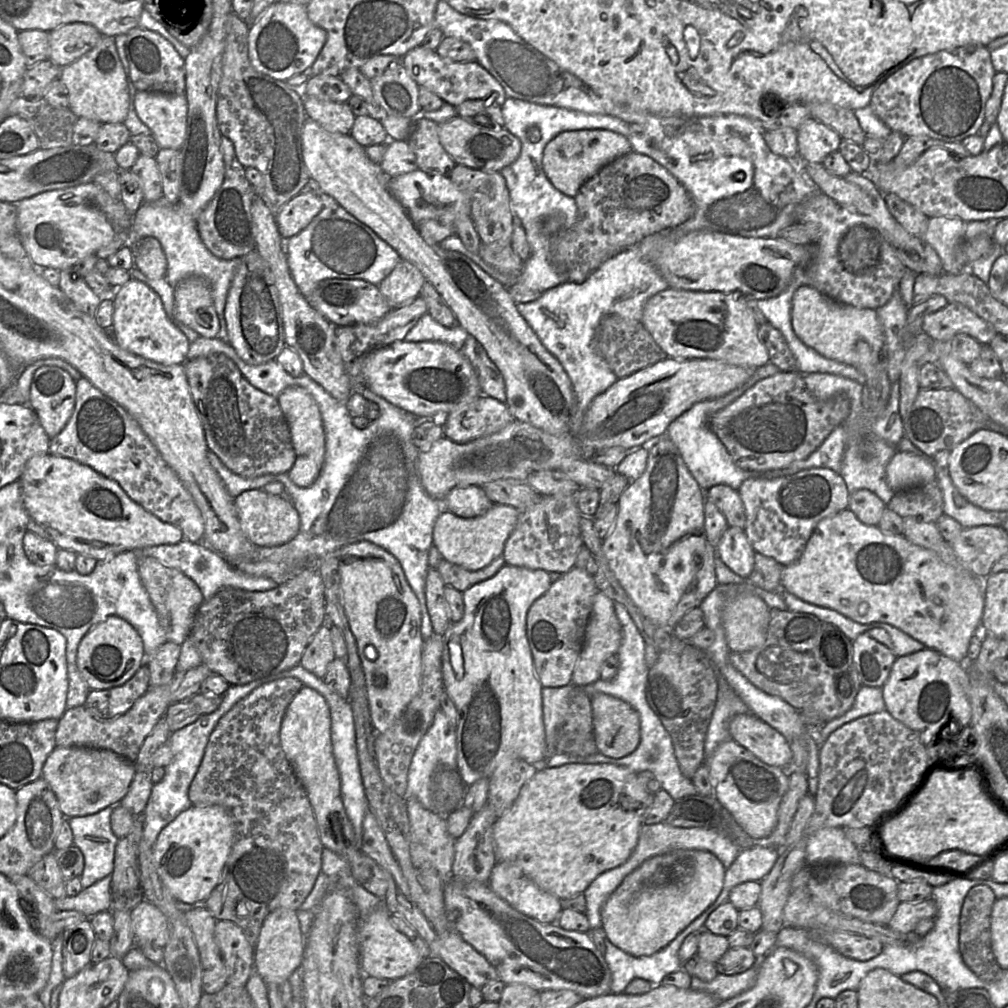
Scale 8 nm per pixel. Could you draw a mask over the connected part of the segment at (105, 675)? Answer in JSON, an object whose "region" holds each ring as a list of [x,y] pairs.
{"region":[[[110,616],[89,630],[77,651],[78,669],[91,690],[103,690],[125,684],[146,664],[144,645],[136,629],[118,616]]]}

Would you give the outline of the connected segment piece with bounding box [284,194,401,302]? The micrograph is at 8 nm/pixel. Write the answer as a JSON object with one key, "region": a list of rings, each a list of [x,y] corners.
{"region":[[[322,194],[323,208],[313,218],[309,225],[298,234],[284,239],[287,263],[292,278],[300,293],[309,302],[309,296],[317,284],[326,279],[360,279],[374,285],[390,274],[401,260],[399,254],[383,239],[381,239],[369,226],[358,220],[332,197]]]}

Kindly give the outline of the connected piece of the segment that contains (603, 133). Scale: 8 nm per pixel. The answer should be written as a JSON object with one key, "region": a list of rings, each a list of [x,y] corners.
{"region":[[[605,129],[563,131],[544,148],[542,167],[553,186],[563,194],[575,197],[582,184],[614,159],[632,151],[629,140]]]}

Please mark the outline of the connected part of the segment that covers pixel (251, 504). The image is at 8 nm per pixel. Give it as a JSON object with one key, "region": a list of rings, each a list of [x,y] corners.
{"region":[[[264,489],[250,490],[235,497],[234,503],[243,533],[258,548],[283,545],[291,541],[299,531],[299,515],[285,495],[272,495]]]}

